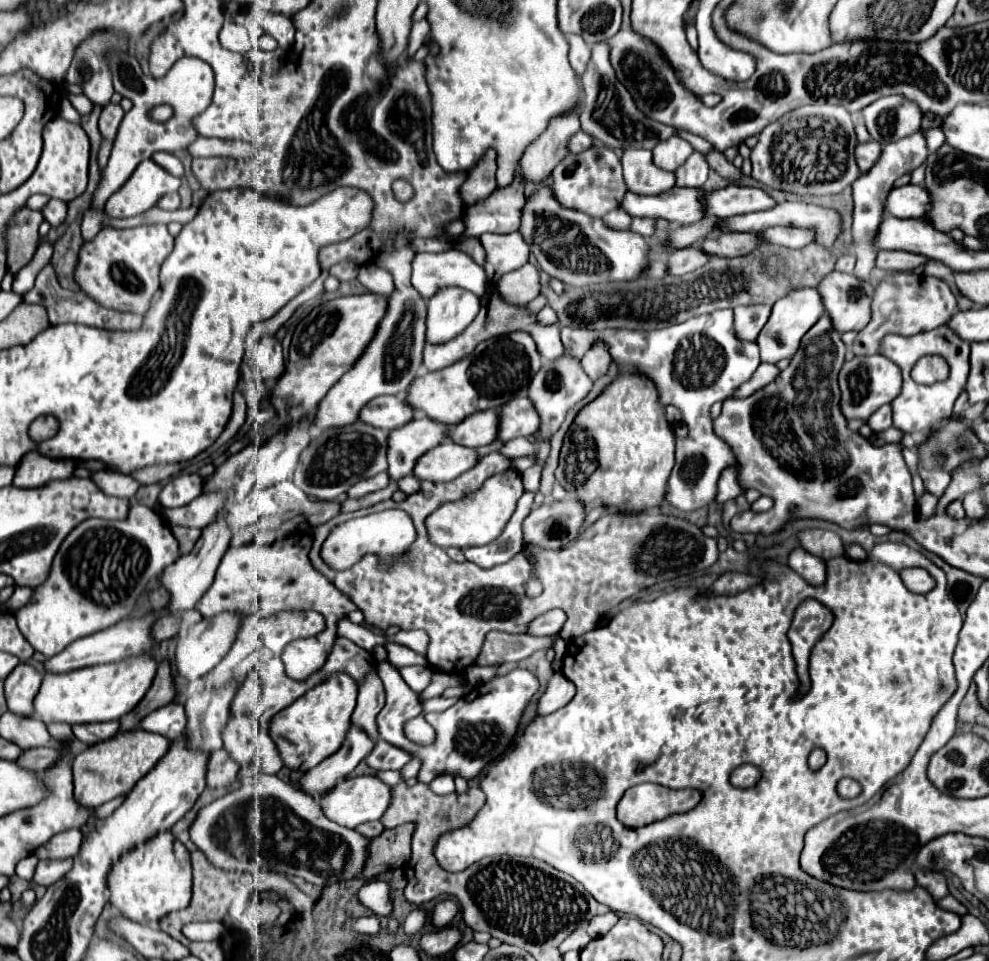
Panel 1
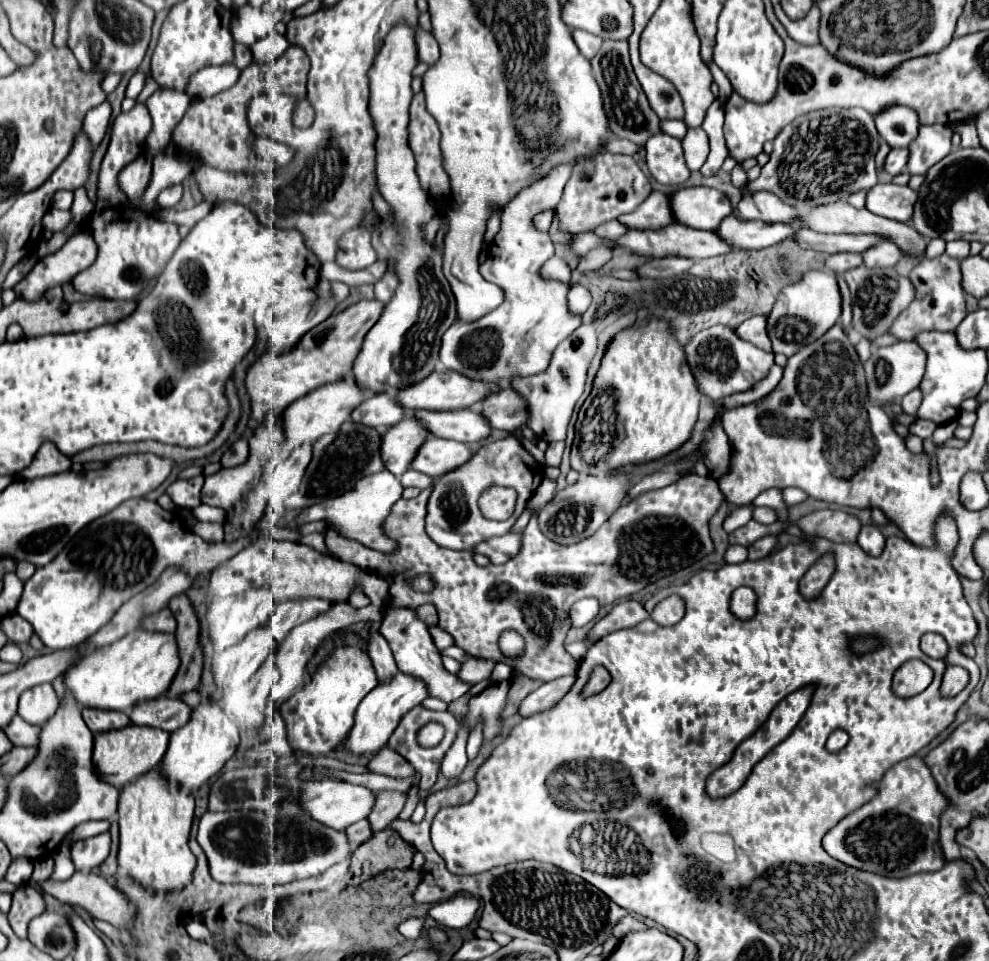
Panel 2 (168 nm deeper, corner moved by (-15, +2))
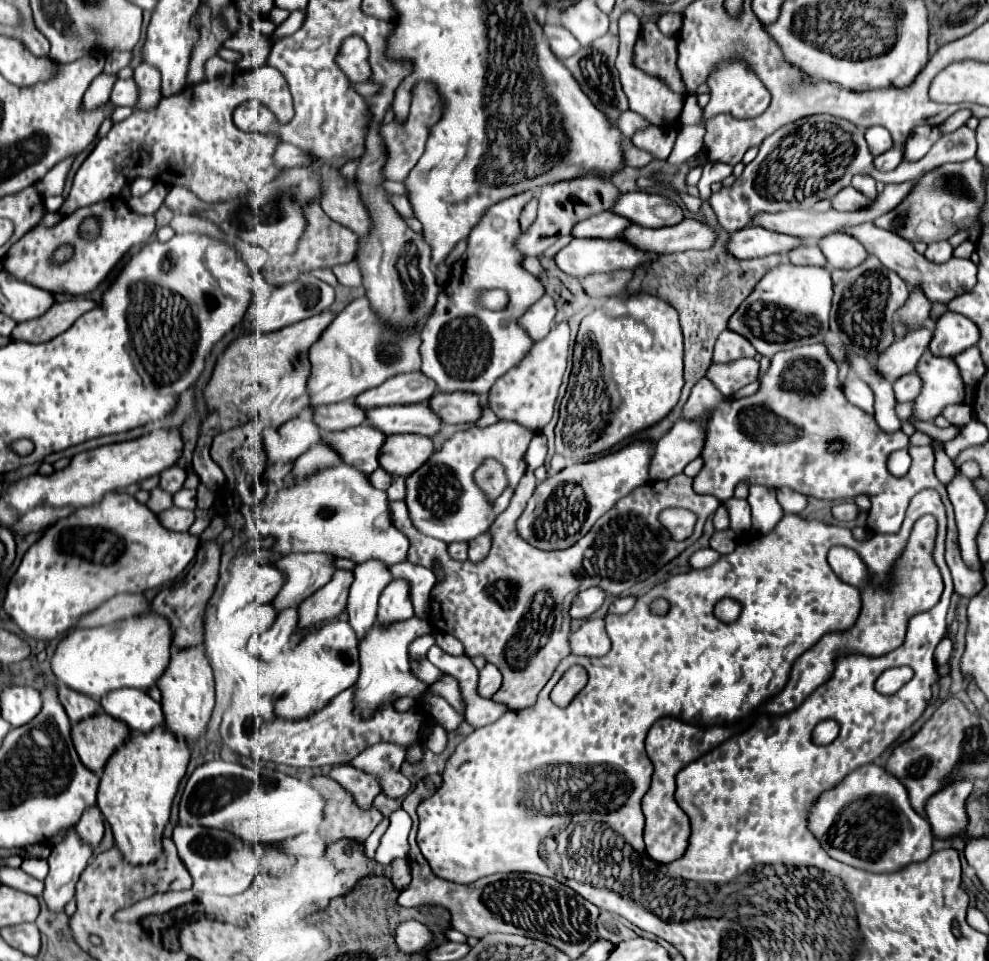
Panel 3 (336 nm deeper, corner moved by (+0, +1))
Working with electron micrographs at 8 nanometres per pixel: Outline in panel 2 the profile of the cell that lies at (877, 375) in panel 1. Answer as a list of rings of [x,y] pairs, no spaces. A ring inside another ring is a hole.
[[[896,342],[892,346],[884,346],[872,352],[872,356],[862,364],[864,372],[866,372],[866,382],[868,382],[868,396],[872,402],[880,404],[880,406],[888,406],[896,400],[900,400],[902,396],[906,396],[908,392],[912,392],[914,388],[920,386],[922,374],[924,374],[924,352],[918,344],[910,342]]]

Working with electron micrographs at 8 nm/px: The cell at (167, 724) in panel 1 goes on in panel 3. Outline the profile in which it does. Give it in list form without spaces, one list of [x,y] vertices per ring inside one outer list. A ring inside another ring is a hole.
[[[115,689],[99,703],[105,713],[123,721],[133,731],[145,733],[163,723],[161,705],[141,689]]]

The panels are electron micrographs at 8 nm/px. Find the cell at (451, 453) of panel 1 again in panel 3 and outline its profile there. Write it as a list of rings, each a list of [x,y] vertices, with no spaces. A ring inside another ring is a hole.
[[[387,435],[385,445],[381,447],[381,467],[391,475],[411,475],[417,471],[435,451],[433,443],[425,435]]]

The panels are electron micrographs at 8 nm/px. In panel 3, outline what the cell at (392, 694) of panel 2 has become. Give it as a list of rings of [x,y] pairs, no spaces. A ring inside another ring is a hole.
[[[411,617],[407,621],[401,621],[397,625],[373,625],[369,633],[365,633],[365,639],[359,641],[359,663],[361,673],[355,689],[357,697],[357,713],[361,717],[371,717],[373,711],[385,701],[385,699],[397,699],[397,697],[417,697],[427,689],[423,681],[411,675],[409,671],[409,645],[413,639],[431,633],[431,625],[425,619]]]

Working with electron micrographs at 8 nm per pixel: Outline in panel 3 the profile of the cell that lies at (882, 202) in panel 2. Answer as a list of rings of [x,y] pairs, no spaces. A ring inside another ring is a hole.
[[[853,187],[841,189],[841,191],[831,199],[831,207],[833,207],[835,211],[855,211],[855,209],[867,207],[869,203],[871,203],[871,201],[869,201],[865,195],[857,193],[857,189],[853,189]]]

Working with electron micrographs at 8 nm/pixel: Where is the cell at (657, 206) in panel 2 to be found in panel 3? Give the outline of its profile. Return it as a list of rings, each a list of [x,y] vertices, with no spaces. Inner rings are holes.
[[[605,211],[605,213],[599,213],[599,215],[593,215],[581,223],[577,223],[573,227],[573,233],[571,237],[607,237],[607,239],[613,239],[613,237],[619,237],[619,233],[623,233],[623,229],[627,229],[631,223],[625,221],[625,217],[619,217],[611,211]]]

